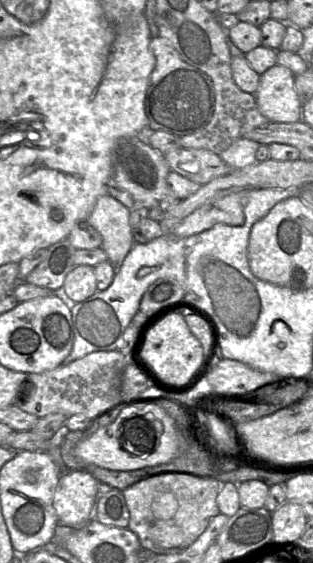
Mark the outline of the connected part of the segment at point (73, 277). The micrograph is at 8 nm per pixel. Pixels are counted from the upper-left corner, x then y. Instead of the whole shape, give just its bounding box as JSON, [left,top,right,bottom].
[62,265,98,303]

